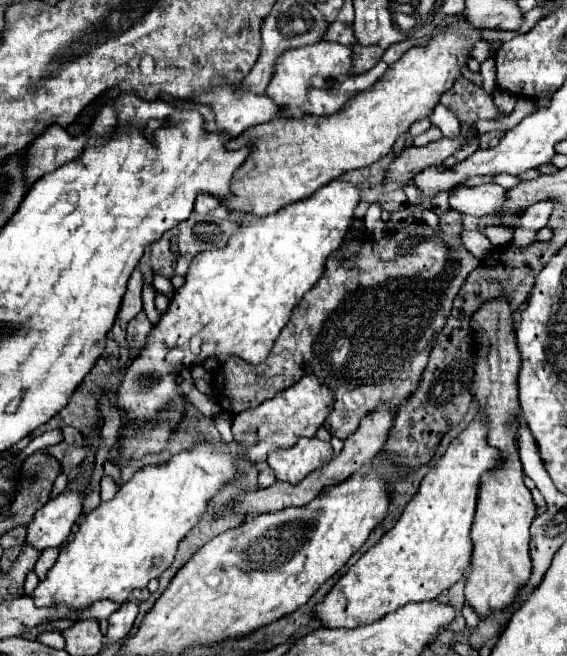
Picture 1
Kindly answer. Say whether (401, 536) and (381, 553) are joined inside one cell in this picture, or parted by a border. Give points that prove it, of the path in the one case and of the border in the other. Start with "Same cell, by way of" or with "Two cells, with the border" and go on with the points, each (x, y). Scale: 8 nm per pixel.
Same cell, by way of (390, 546)

